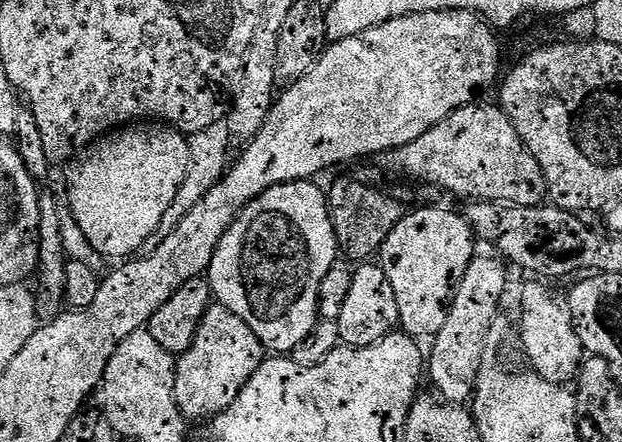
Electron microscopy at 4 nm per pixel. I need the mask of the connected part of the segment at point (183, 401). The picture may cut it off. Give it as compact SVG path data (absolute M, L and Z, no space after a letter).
M214 303L199 322L195 338L186 352L176 357L173 369L173 397L186 421L205 420L225 412L239 398L243 386L266 360L267 350L259 338L231 310Z

